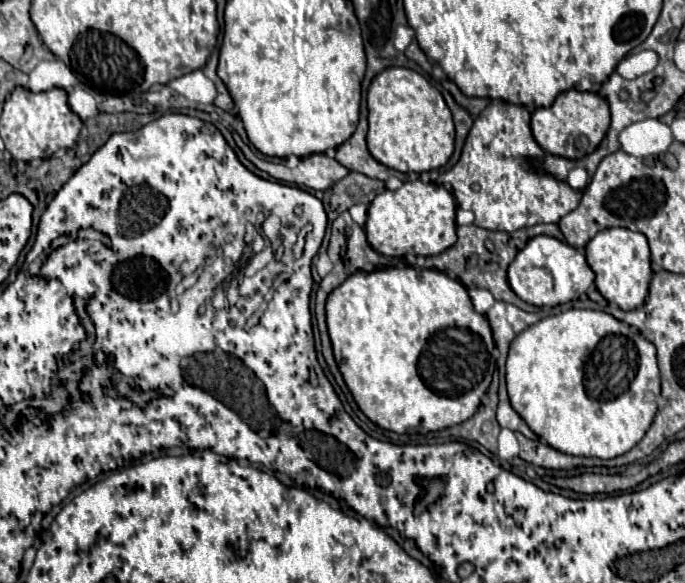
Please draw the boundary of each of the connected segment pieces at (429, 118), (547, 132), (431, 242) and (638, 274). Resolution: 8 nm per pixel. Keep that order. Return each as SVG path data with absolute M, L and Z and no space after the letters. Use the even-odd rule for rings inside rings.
M386 68L368 88L368 150L384 166L398 172L442 168L454 150L454 122L442 94L410 68Z
M580 90L560 92L552 106L536 108L530 120L534 140L548 154L562 156L568 160L580 160L586 154L594 152L602 142L602 138L606 136L608 126L610 126L608 102L594 92L580 92Z
M422 180L404 182L398 190L384 190L370 202L366 218L366 240L370 248L382 256L434 256L454 244L454 216L454 196L444 186L434 182L424 184Z
M628 228L602 230L588 242L586 260L596 274L598 292L608 302L616 302L622 310L634 310L644 302L652 280L652 268L648 240L642 232L632 232Z

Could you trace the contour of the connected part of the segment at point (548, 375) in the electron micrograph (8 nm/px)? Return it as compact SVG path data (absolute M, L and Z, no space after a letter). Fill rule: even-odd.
M570 308L566 312L542 318L540 322L536 322L530 328L522 330L512 340L508 360L506 360L506 386L510 390L512 408L522 416L522 420L528 424L528 428L538 438L542 438L548 446L552 446L554 450L564 452L564 454L572 454L572 456L596 456L596 458L604 458L604 460L616 458L616 456L628 452L630 448L634 448L634 444L638 444L638 440L642 440L642 436L646 434L646 430L650 428L650 424L652 424L652 420L654 420L654 416L658 412L660 374L658 374L658 364L656 364L656 348L654 348L652 342L642 338L636 328L630 328L628 324L622 324L620 320L616 320L614 316L610 316L606 312Z

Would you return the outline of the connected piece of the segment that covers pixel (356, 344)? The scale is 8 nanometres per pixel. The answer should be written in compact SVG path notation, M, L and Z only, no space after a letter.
M409 265L402 267L393 266L384 268L384 270L374 270L370 274L364 272L356 272L352 276L348 276L338 288L334 288L326 300L326 324L328 324L328 334L332 340L332 350L334 350L334 358L336 364L344 376L344 382L348 386L348 390L352 392L358 408L380 428L404 434L408 428L414 426L424 426L426 430L442 430L454 424L460 424L464 420L468 420L480 406L480 398L484 396L484 392L488 390L490 382L492 382L492 372L496 368L496 362L492 358L492 350L494 350L494 340L492 340L492 332L490 332L490 324L488 320L478 314L470 302L470 296L464 288L462 282L446 276L444 272L438 270L414 270Z

